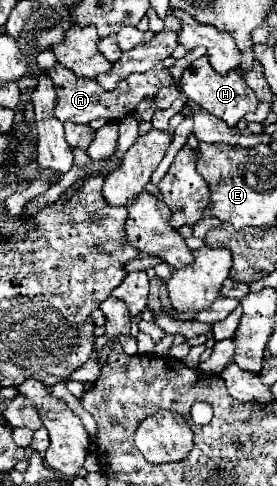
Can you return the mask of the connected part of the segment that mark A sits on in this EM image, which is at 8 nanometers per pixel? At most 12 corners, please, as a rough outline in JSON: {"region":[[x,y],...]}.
{"region":[[55,64],[59,122],[119,122],[171,86],[167,68],[127,76],[113,92]]}

